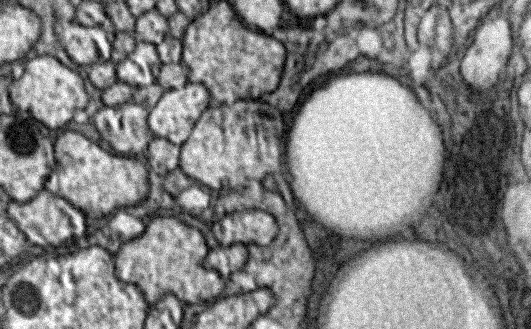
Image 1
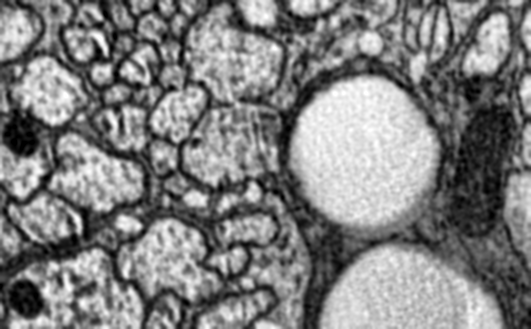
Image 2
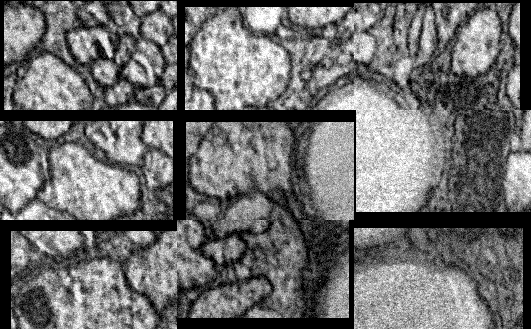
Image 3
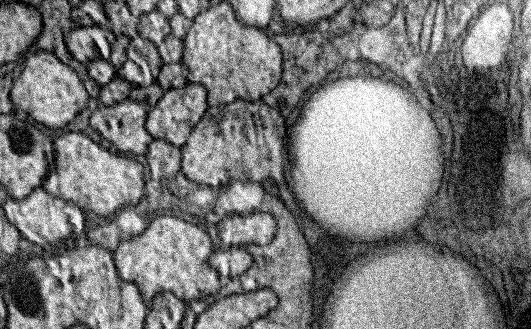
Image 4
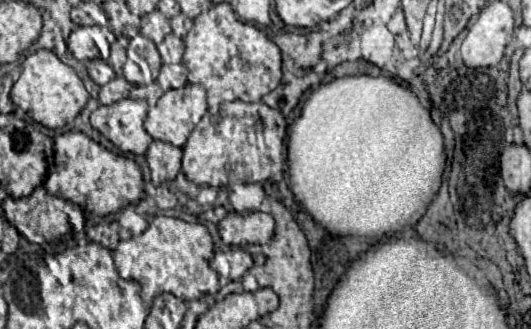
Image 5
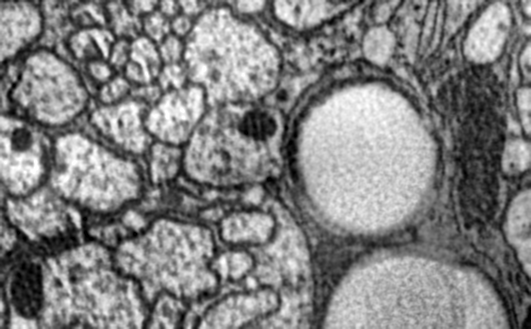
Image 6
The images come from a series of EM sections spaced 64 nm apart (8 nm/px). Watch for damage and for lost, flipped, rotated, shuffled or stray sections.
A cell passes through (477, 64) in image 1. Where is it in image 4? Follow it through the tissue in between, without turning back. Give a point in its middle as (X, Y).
(489, 39)

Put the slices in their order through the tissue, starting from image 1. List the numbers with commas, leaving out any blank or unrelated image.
1, 2, 3, 4, 5, 6

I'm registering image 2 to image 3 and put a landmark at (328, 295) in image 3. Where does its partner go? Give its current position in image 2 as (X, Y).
(333, 307)

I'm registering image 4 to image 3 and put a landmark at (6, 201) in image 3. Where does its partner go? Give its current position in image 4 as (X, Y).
(11, 190)

